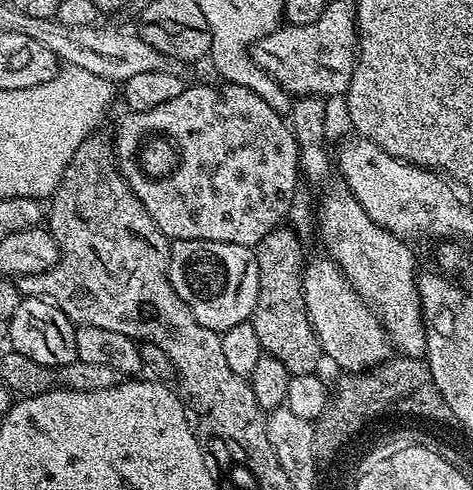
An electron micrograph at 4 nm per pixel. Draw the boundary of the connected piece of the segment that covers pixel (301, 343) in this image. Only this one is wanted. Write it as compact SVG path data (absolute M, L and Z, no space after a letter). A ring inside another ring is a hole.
M282 224L276 230L267 232L255 248L257 267L259 268L259 296L253 309L252 321L258 330L267 331L267 353L275 356L290 376L294 374L312 374L323 362L321 342L309 319L305 307L305 259L306 247L296 232L288 225ZM269 266L277 266L281 274L269 274ZM269 286L273 291L269 294Z

